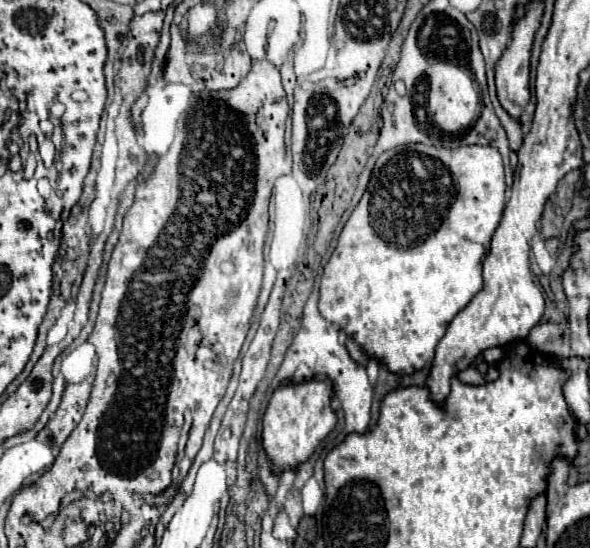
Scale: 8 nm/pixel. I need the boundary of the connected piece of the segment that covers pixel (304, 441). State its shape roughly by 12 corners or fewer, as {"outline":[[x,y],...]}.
{"outline":[[325,381],[281,385],[263,415],[273,473],[335,429]]}

